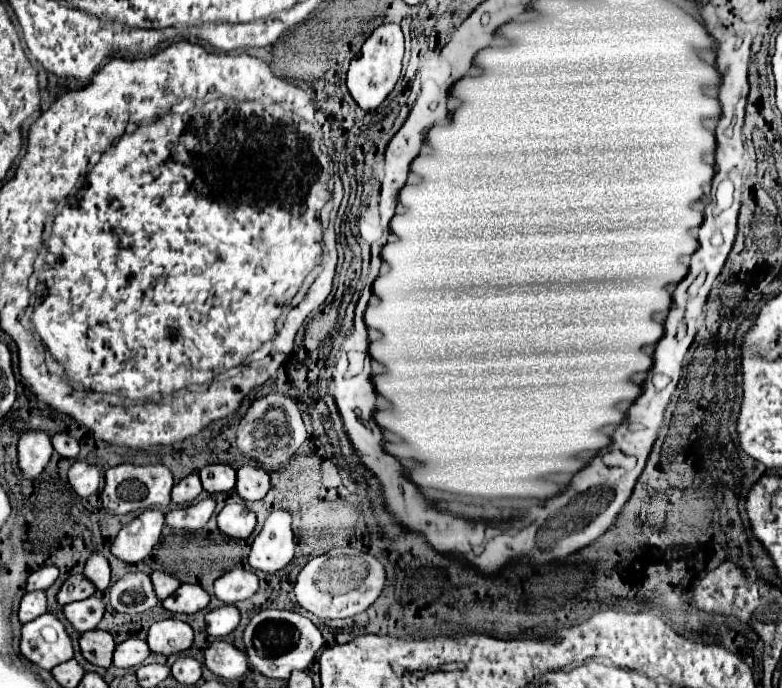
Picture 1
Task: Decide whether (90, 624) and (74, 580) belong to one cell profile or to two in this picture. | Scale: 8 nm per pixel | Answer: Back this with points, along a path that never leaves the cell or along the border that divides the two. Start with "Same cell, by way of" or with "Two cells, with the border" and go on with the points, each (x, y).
Two cells, with the border (63, 607), (65, 605), (69, 605), (69, 603), (74, 603), (75, 601), (82, 601), (83, 599), (88, 599), (89, 597), (94, 596)

